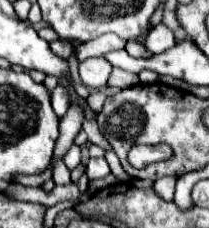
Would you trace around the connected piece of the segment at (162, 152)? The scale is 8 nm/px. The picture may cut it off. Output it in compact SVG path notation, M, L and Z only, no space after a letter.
M139 145L139 147L133 147L133 151L129 153L129 163L137 169L143 169L151 163L157 163L157 161L165 161L165 159L171 159L171 147L169 145Z

